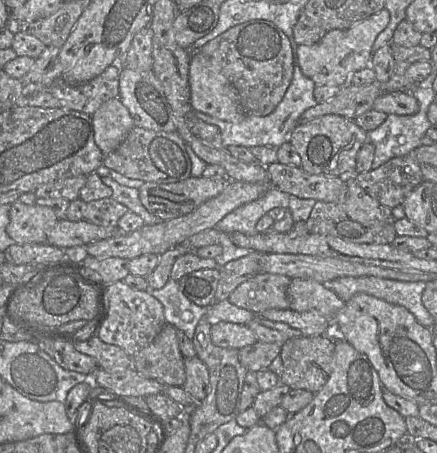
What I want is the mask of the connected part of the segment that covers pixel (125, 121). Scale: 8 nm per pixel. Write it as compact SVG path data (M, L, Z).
M119 98L103 103L91 118L95 143L104 155L114 151L135 126Z

